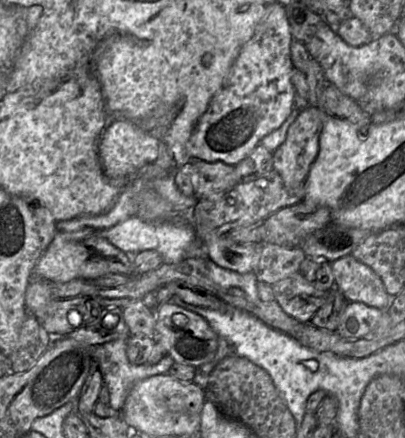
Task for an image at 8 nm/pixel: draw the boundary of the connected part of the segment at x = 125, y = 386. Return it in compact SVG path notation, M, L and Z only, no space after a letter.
M119 338L93 347L92 357L103 377L103 383L110 394L110 406L121 411L124 402L139 381L160 374L169 374L174 364L173 358L167 354L156 364L135 365L127 357L128 338Z

